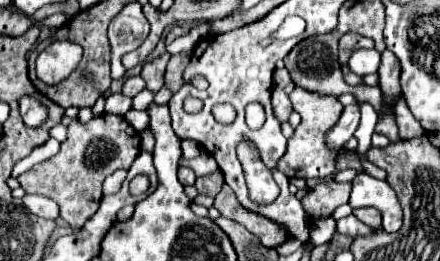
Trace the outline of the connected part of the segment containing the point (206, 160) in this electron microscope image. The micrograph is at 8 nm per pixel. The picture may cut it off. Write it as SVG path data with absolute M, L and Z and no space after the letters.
M202 154L202 156L198 156L198 158L194 158L194 160L180 160L180 166L188 166L188 168L192 168L194 172L196 172L196 176L206 176L206 174L210 174L210 172L214 172L216 168L218 168L218 164L216 164L216 160L210 156L210 154Z

